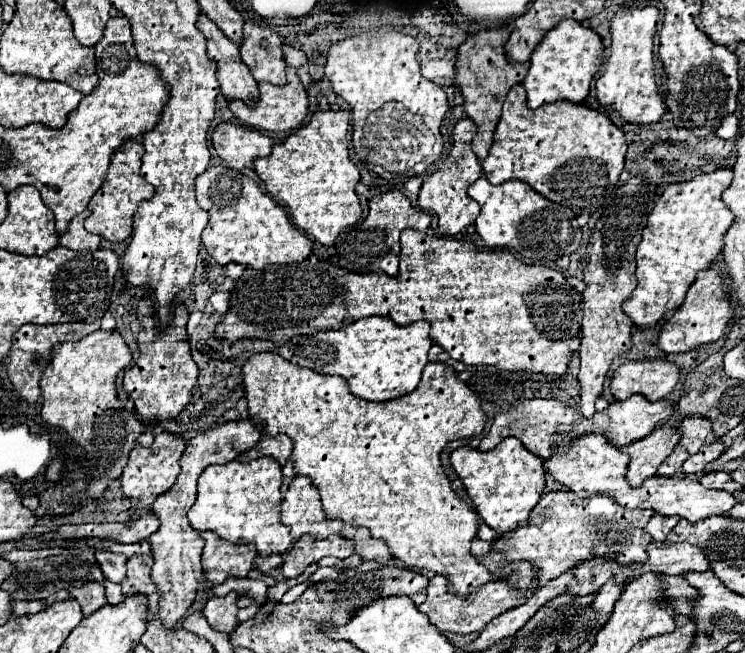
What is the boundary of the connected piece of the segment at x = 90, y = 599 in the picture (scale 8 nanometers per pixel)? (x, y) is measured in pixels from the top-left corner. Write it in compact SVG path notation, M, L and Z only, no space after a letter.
M87 582L82 587L70 587L68 590L71 596L80 604L85 617L92 615L102 605L108 603L106 595L104 595L104 585L98 582Z

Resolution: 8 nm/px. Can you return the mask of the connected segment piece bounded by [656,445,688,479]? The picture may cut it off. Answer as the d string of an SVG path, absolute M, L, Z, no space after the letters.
M676 445L674 451L666 457L666 461L658 467L658 477L678 477L678 479L684 479L684 473L682 473L682 463L688 459L688 453Z

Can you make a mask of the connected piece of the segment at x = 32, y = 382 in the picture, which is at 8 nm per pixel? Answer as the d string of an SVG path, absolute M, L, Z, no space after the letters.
M62 323L62 325L22 325L14 337L12 337L12 349L10 349L10 361L8 361L8 377L16 391L26 399L28 403L36 403L40 395L40 379L44 375L44 369L48 367L48 361L52 361L52 347L60 341L80 341L88 333L92 333L94 327L86 323Z

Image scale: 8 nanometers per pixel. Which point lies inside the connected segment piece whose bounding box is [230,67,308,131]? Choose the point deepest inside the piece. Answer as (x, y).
(284, 108)

